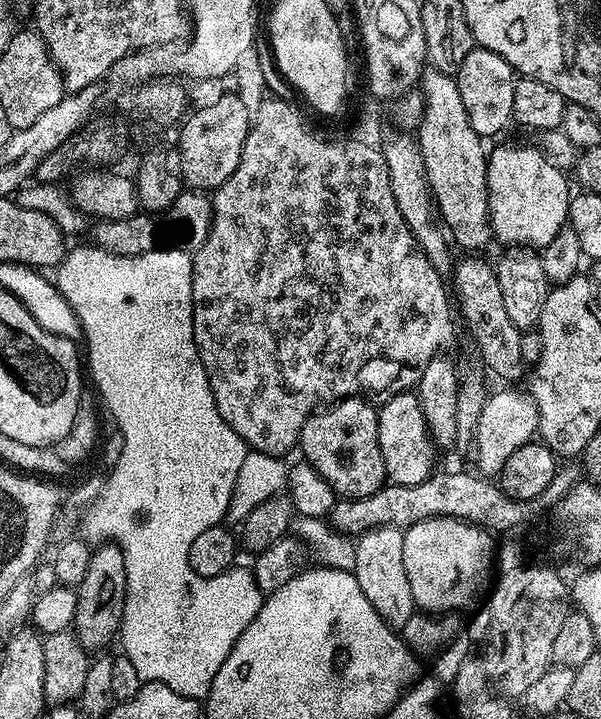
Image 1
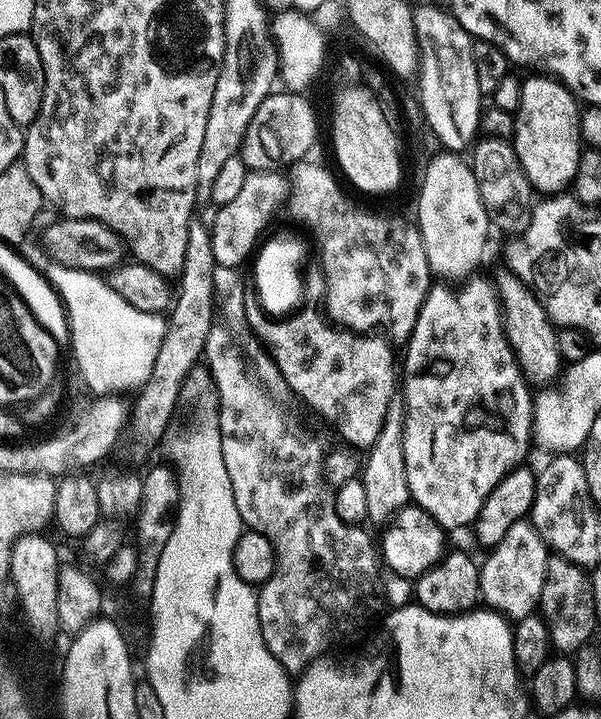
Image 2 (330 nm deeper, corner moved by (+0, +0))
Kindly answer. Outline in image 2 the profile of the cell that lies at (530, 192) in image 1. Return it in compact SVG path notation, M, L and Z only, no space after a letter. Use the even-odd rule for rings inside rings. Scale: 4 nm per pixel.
M532 74L522 83L520 108L514 114L516 133L510 143L518 154L518 162L540 194L560 194L571 185L578 170L582 151L580 139L581 105L571 89L548 74Z

